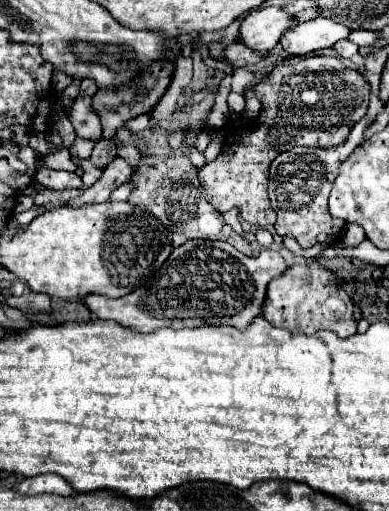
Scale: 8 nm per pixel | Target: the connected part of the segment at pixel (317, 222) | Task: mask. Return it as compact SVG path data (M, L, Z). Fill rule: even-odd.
M363 118L355 128L351 128L351 134L345 144L337 148L291 148L283 154L279 154L271 164L269 174L269 198L271 206L277 212L275 232L279 236L289 236L299 242L301 248L309 248L313 244L325 242L335 244L341 238L345 220L333 218L327 208L327 198L333 188L335 176L339 174L341 160L347 160L351 150L363 142L363 132L373 122L373 118Z

